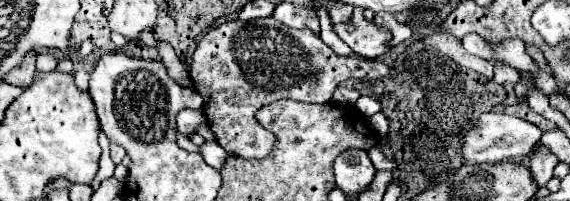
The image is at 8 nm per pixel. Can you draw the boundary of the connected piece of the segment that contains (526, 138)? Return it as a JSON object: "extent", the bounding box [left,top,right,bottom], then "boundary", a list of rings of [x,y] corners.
{"extent":[464,112,542,164],"boundary":[[[500,112],[482,114],[476,126],[464,138],[464,162],[470,162],[470,164],[490,162],[492,164],[492,162],[502,162],[508,158],[524,158],[524,154],[532,150],[532,146],[540,140],[540,136],[542,136],[542,130],[522,118],[500,114]]]}

